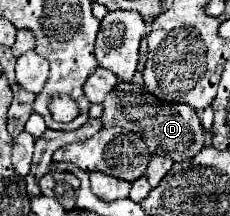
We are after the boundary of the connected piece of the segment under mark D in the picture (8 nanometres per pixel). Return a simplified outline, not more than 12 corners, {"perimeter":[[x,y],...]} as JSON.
{"perimeter":[[124,81],[104,127],[138,133],[150,155],[188,161],[206,147],[198,113]]}

